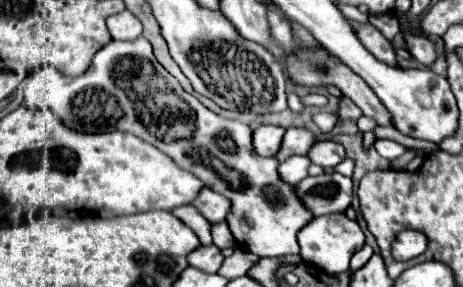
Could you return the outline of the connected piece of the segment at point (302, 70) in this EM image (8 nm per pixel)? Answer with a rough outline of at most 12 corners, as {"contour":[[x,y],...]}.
{"contour":[[322,52],[286,56],[296,84],[340,88],[378,126],[392,116],[368,84]]}

